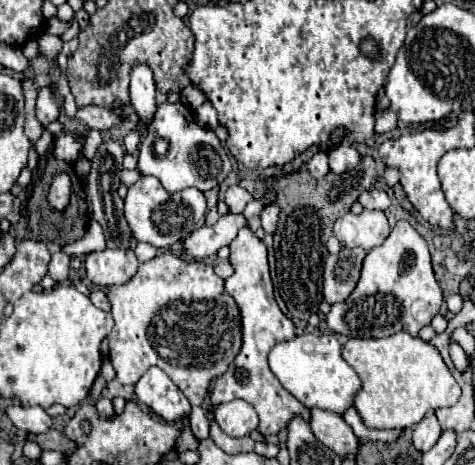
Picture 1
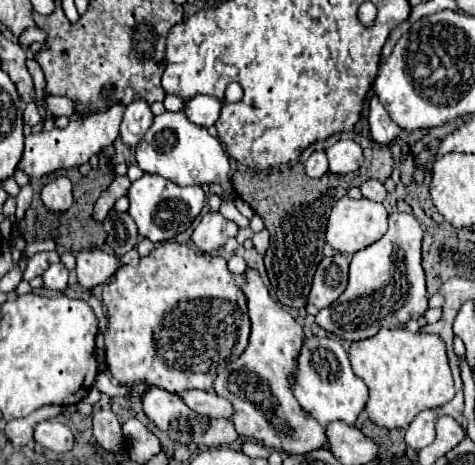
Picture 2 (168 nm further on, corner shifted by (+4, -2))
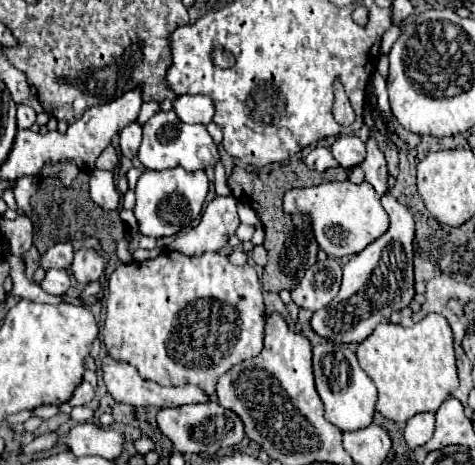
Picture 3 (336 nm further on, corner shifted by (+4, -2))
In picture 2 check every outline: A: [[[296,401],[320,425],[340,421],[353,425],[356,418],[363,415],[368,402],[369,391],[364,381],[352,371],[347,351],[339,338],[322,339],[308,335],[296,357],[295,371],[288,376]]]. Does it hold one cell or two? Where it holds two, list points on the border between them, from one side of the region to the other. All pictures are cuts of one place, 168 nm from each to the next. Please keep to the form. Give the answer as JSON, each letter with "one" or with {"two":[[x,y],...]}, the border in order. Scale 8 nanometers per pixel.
{"A":"one"}

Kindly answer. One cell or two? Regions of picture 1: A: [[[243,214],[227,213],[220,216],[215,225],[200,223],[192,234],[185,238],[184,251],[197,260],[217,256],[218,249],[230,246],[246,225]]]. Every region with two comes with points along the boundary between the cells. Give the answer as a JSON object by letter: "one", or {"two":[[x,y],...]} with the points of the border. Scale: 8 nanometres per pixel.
{"A":"one"}

